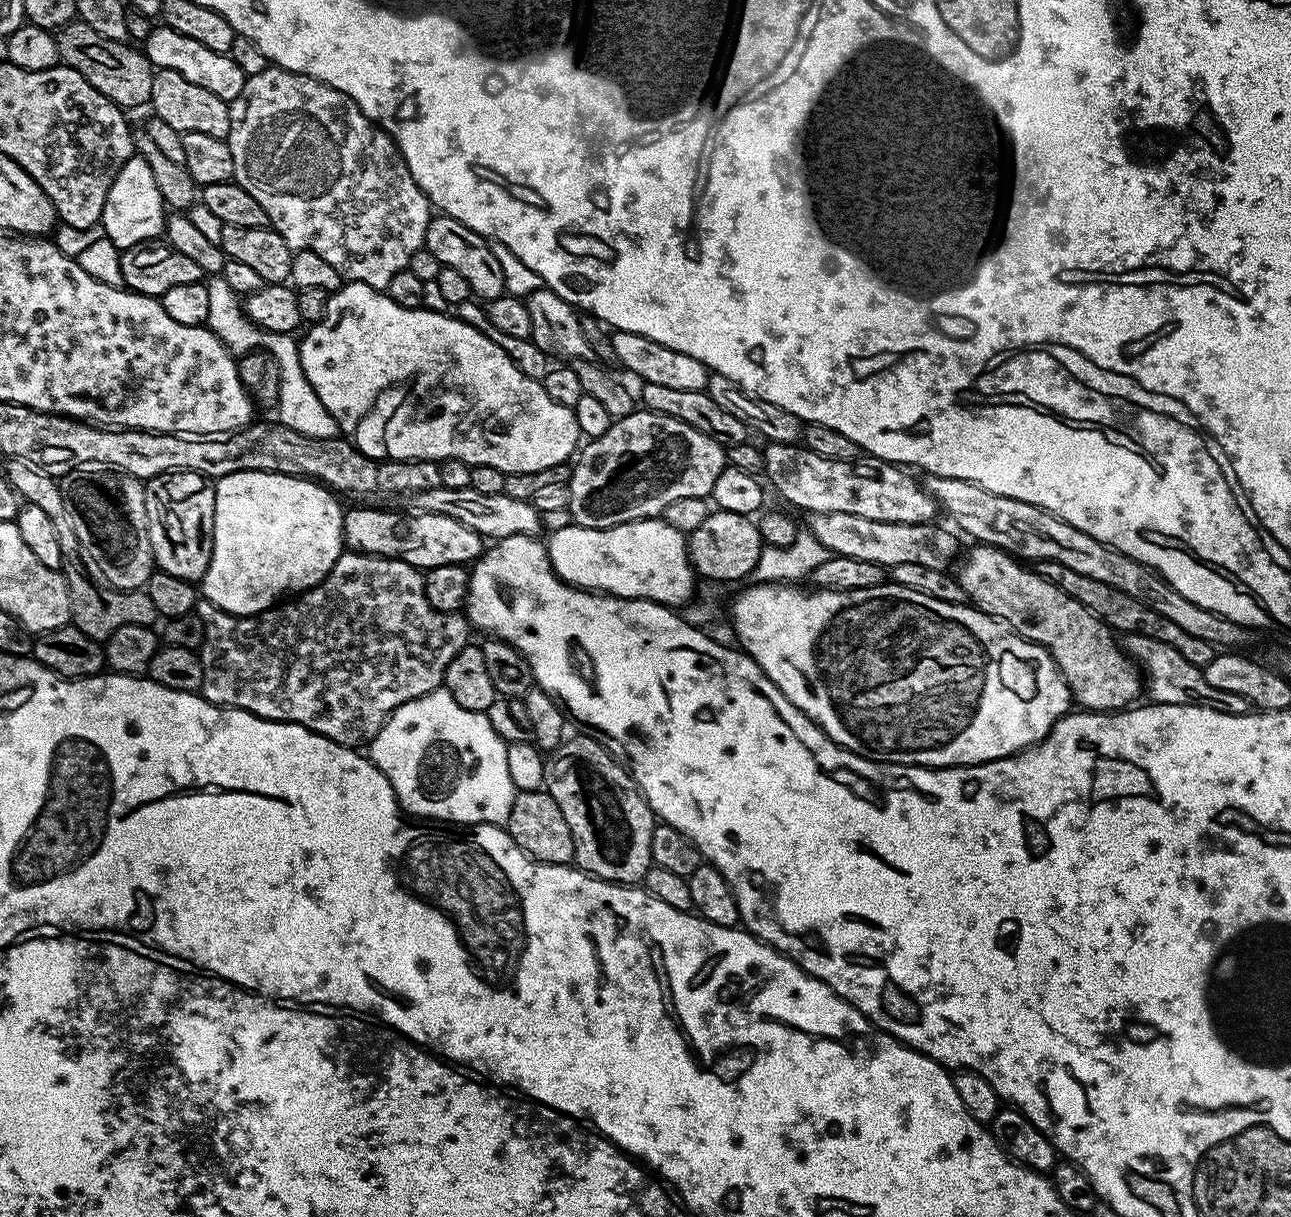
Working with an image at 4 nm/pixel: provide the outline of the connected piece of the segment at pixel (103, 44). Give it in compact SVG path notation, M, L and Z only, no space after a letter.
M79 18L70 21L55 33L58 54L63 67L78 70L94 90L98 90L106 98L125 110L140 108L152 99L154 86L154 69L148 57L139 47L128 42L114 42L110 38L102 38L86 22Z

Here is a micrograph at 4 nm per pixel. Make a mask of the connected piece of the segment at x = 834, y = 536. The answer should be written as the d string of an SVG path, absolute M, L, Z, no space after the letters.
M814 512L807 517L807 531L811 532L822 546L826 546L833 556L845 556L846 558L862 558L862 562L874 562L883 564L885 569L891 570L894 566L902 566L902 562L914 562L918 566L930 566L931 568L949 567L948 563L956 556L960 544L956 541L955 531L947 532L939 528L939 523L930 524L903 524L902 522L874 522L874 518L858 518L858 514L838 514L837 512Z

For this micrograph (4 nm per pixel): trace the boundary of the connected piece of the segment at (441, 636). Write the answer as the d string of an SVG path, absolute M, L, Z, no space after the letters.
M351 550L341 552L338 562L334 562L328 577L318 586L299 593L287 602L277 603L256 616L232 616L203 598L197 599L195 613L202 618L206 629L204 644L198 649L198 655L202 662L200 692L205 700L211 704L253 712L255 716L261 716L264 720L282 720L289 724L301 724L312 732L317 732L334 742L349 746L367 745L376 737L378 730L392 712L398 710L398 706L441 687L444 682L446 666L450 666L450 662L454 662L454 654L458 654L458 650L462 650L470 640L470 636L468 636L470 625L467 615L460 612L434 610L434 606L430 606L424 589L424 572L421 569L394 558L371 556L365 552Z

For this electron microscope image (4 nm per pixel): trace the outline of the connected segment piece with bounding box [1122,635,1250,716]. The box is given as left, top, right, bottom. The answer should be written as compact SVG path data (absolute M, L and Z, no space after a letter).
M1125 635L1122 647L1138 665L1143 679L1146 681L1146 692L1157 704L1177 704L1178 706L1202 706L1210 710L1218 710L1222 714L1247 716L1250 706L1246 698L1239 694L1229 694L1227 690L1218 690L1210 686L1204 677L1204 669L1194 666L1194 662L1186 662L1179 647L1175 643L1167 644L1156 636L1129 636Z

